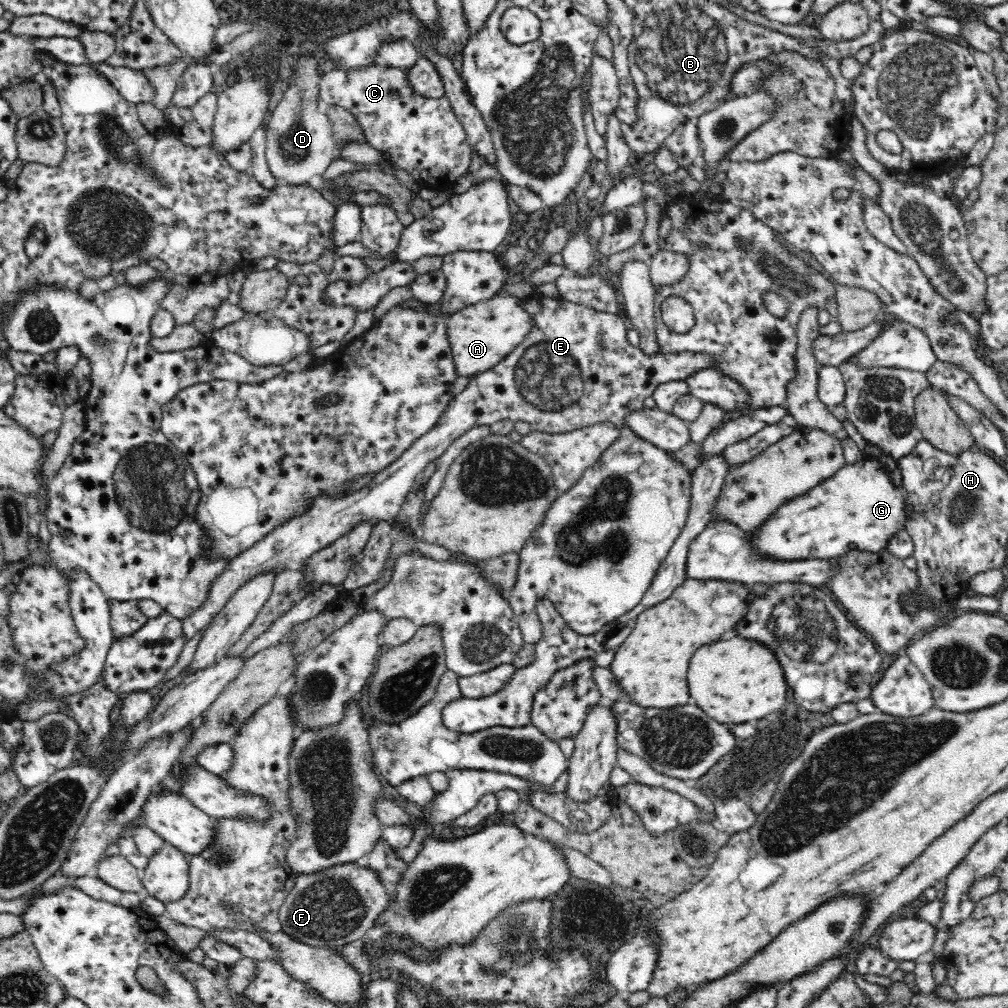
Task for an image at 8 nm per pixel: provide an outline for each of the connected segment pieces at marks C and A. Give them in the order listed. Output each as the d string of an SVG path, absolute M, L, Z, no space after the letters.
M378 62L373 65L362 67L358 69L328 69L326 70L320 80L319 84L319 98L324 105L338 105L344 108L347 112L350 112L355 117L355 121L362 127L362 133L364 133L364 140L374 149L381 152L387 152L391 160L393 160L400 168L407 170L414 178L417 184L421 188L428 188L438 190L451 190L456 182L458 176L466 174L470 168L470 162L472 162L472 146L467 142L467 134L463 124L458 121L454 109L452 108L449 98L444 96L442 98L426 98L420 94L416 94L416 91L408 85L407 70L400 68L394 68L386 65L380 65Z
M505 293L466 306L450 317L448 338L459 376L474 377L498 366L534 330L534 317L526 313L521 298Z

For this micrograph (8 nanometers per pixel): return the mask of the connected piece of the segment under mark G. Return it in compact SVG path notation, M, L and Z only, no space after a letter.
M864 457L855 464L845 465L806 494L780 506L755 533L749 534L749 538L757 552L776 560L832 559L844 556L850 550L878 552L886 549L890 539L905 529L909 514L915 511L906 497L901 482L894 484L890 473L878 459Z

